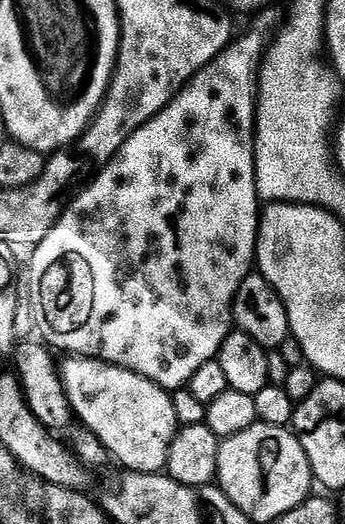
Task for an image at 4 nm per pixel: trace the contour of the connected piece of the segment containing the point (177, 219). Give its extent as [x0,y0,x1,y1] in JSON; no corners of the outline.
[27,34,267,392]

